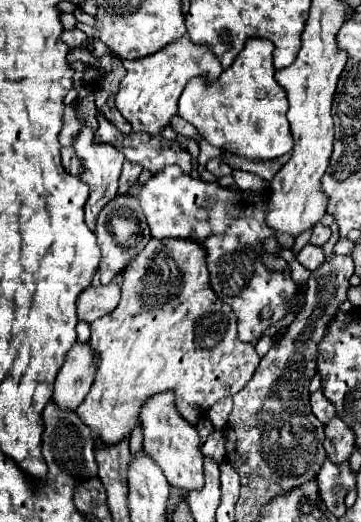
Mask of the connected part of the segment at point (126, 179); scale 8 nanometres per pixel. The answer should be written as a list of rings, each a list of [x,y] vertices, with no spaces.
[[[125,161],[123,171],[121,171],[121,179],[119,179],[119,195],[127,195],[127,191],[131,189],[131,185],[137,183],[141,171],[143,171],[143,169],[141,169],[139,165]]]

